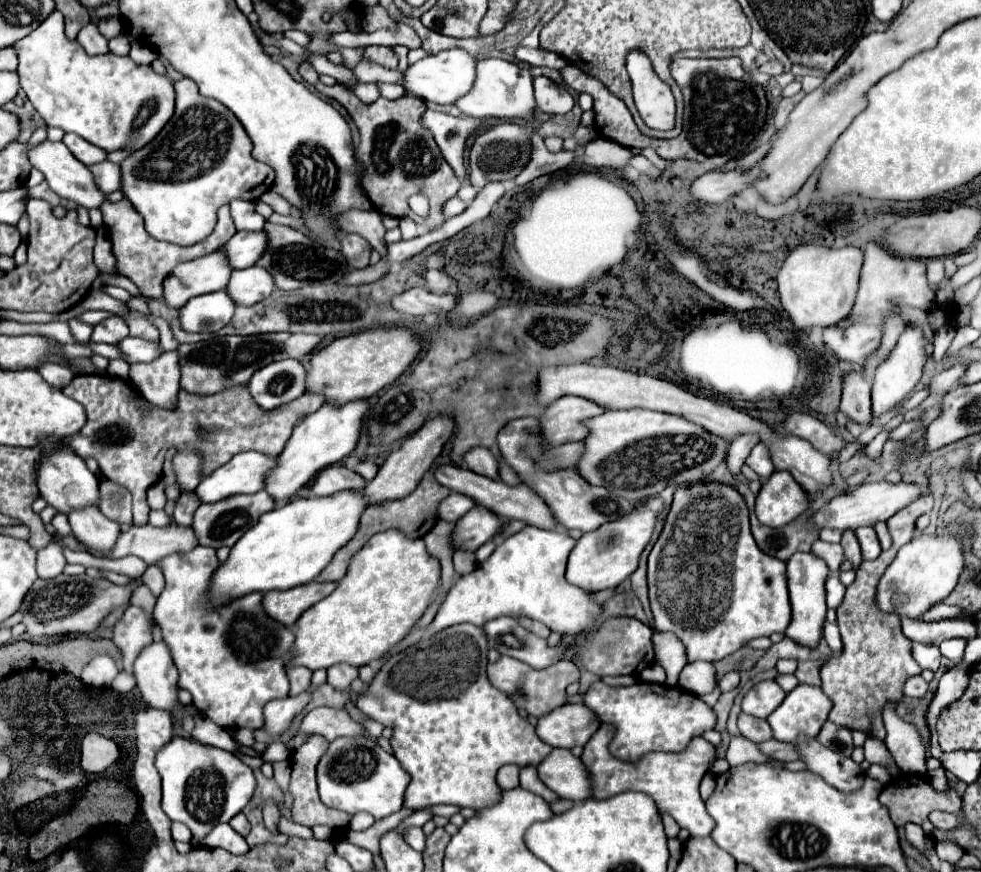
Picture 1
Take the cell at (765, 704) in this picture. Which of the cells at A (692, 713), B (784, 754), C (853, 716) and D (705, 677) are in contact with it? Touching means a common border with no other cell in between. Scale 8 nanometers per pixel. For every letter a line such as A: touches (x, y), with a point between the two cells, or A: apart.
A: apart
B: apart
C: apart
D: apart

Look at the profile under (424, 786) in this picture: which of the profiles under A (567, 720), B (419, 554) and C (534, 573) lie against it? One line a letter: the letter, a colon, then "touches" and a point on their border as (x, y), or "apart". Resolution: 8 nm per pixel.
A: touches (541, 738)
B: touches (387, 654)
C: touches (456, 624)

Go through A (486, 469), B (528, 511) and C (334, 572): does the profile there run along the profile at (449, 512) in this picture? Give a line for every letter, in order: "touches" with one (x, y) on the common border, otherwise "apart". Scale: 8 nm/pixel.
A: apart
B: touches (466, 496)
C: touches (441, 503)

